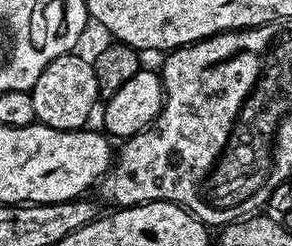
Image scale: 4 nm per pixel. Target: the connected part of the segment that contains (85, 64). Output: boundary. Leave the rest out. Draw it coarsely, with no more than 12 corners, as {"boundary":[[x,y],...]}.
{"boundary":[[91,59],[52,60],[29,90],[35,119],[81,130],[100,102]]}

